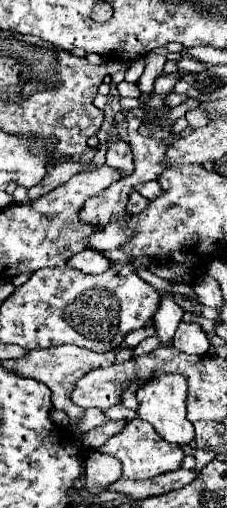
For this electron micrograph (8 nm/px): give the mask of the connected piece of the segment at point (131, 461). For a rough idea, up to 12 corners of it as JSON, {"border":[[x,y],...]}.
{"border":[[144,420],[126,422],[100,452],[122,476],[146,480],[178,470],[182,446]]}

